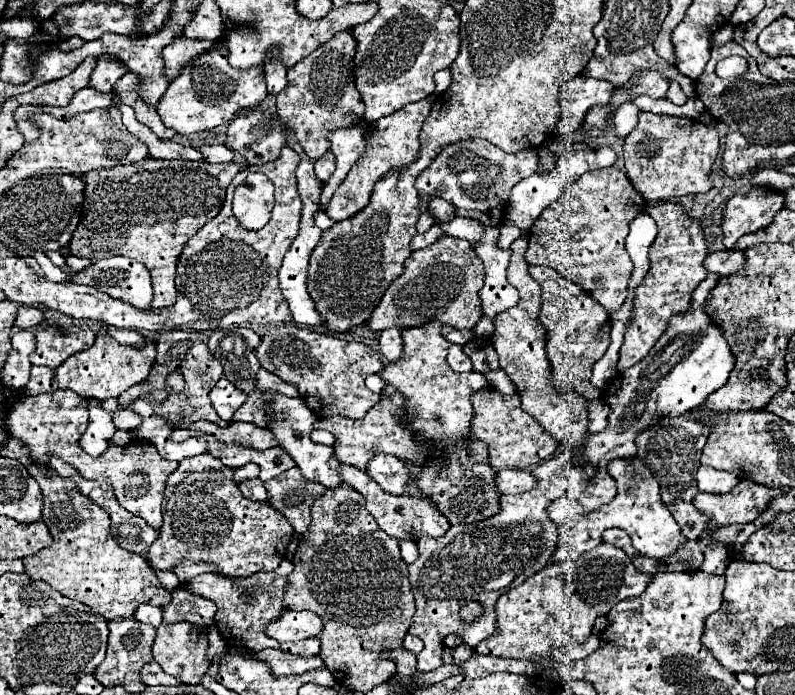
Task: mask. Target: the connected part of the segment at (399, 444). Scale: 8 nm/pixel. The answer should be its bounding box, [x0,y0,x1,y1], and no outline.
[314,391,430,469]

